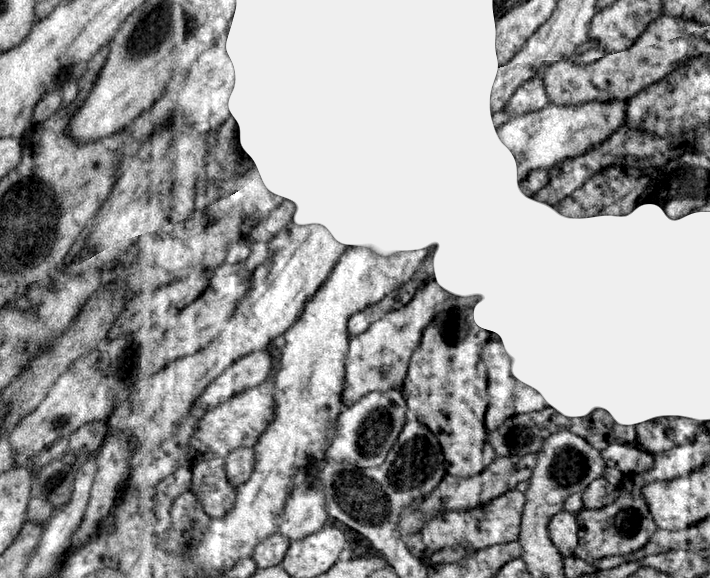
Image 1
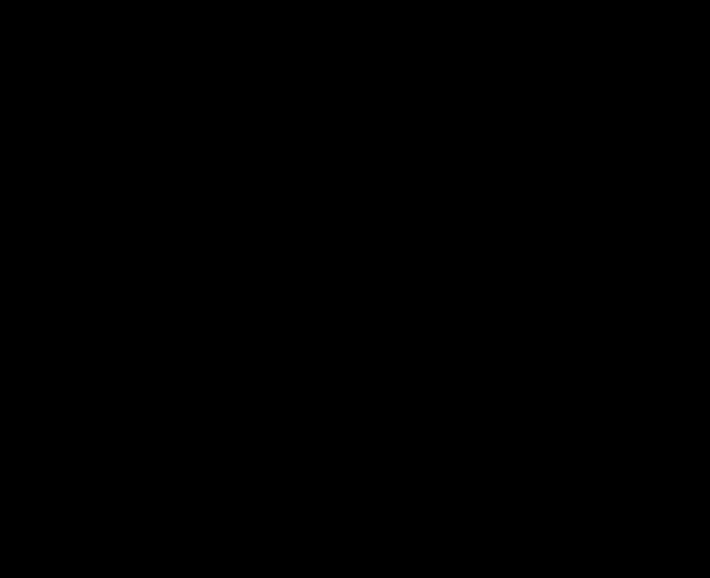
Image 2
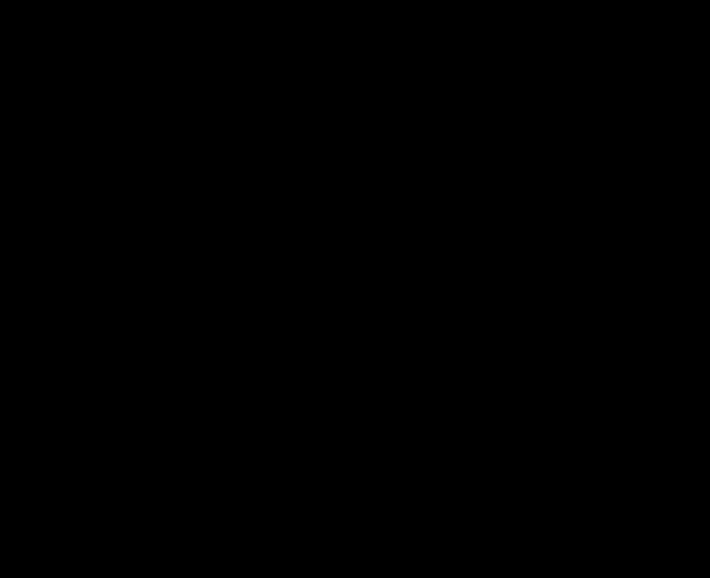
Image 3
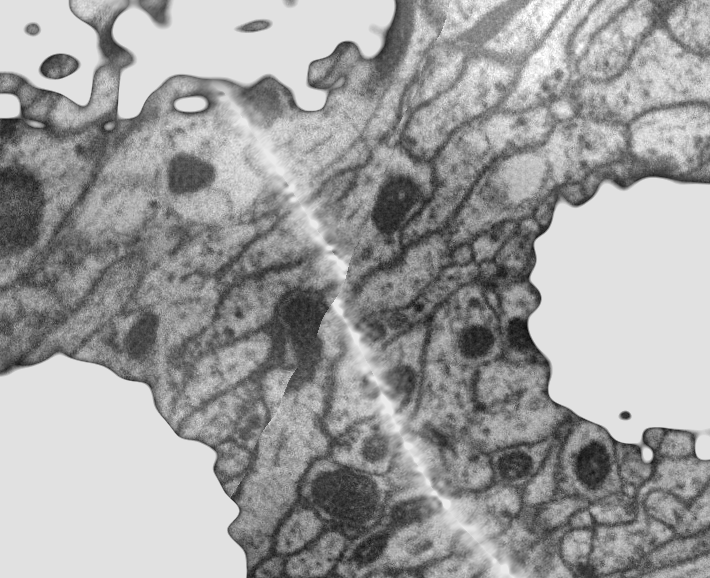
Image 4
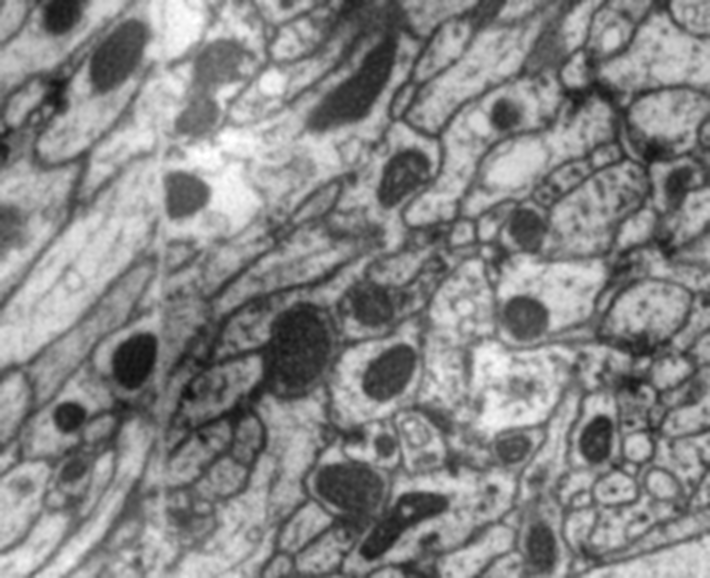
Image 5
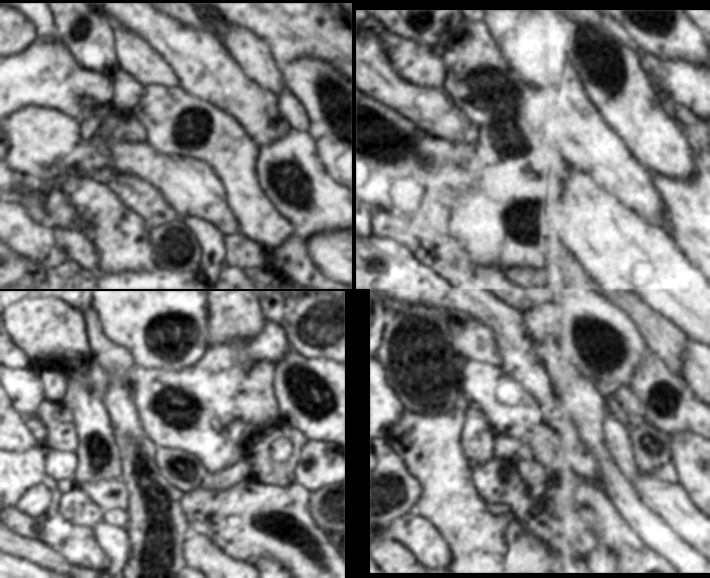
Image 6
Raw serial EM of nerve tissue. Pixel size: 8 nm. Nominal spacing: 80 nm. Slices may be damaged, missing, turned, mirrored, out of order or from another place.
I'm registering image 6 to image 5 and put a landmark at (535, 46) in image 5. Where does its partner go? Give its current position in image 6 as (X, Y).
(168, 64)

